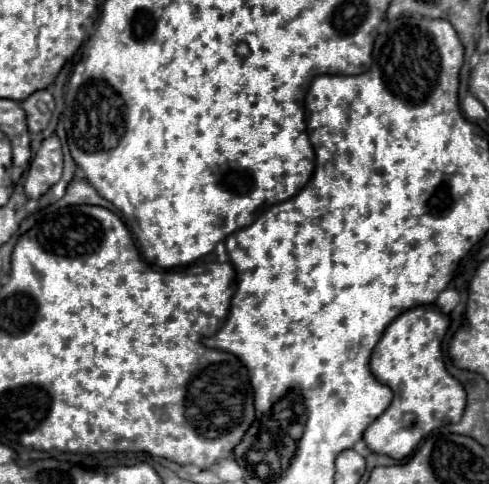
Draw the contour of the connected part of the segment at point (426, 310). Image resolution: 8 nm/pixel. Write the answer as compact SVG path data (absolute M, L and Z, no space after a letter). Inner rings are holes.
M435 305L413 307L401 313L383 333L371 355L371 373L391 387L393 401L363 433L365 445L393 459L405 459L437 427L457 423L465 407L463 385L451 377L443 365L441 341L449 329L449 317ZM411 413L411 415L409 415Z

